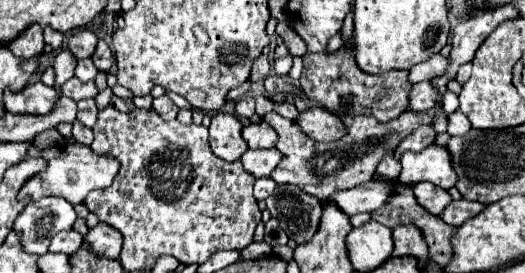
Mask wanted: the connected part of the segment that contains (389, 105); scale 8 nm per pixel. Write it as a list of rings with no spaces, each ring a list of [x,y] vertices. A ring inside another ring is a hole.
[[[352,44],[346,50],[340,48],[334,54],[308,52],[302,56],[302,60],[304,60],[304,70],[300,76],[302,92],[310,100],[332,110],[334,114],[338,112],[368,114],[374,116],[378,122],[388,122],[392,118],[398,118],[400,112],[404,112],[404,102],[408,102],[408,90],[412,88],[406,70],[390,70],[380,76],[364,74],[352,58]]]

